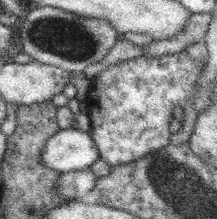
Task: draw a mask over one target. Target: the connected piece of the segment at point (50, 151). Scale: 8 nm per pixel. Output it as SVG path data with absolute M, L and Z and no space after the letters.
M73 126L62 129L47 141L42 164L62 174L90 169L101 158L92 134Z

